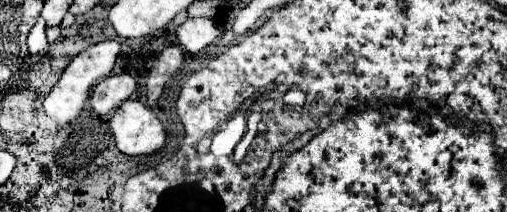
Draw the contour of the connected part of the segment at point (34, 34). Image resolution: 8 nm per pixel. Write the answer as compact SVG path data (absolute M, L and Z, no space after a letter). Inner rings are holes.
M38 17L36 21L38 21L38 23L34 23L34 25L32 25L30 35L28 35L28 49L30 49L30 53L32 53L32 55L40 53L40 51L48 45L48 41L46 41L46 33L44 33L46 23L44 23L44 19L42 19L42 17Z

